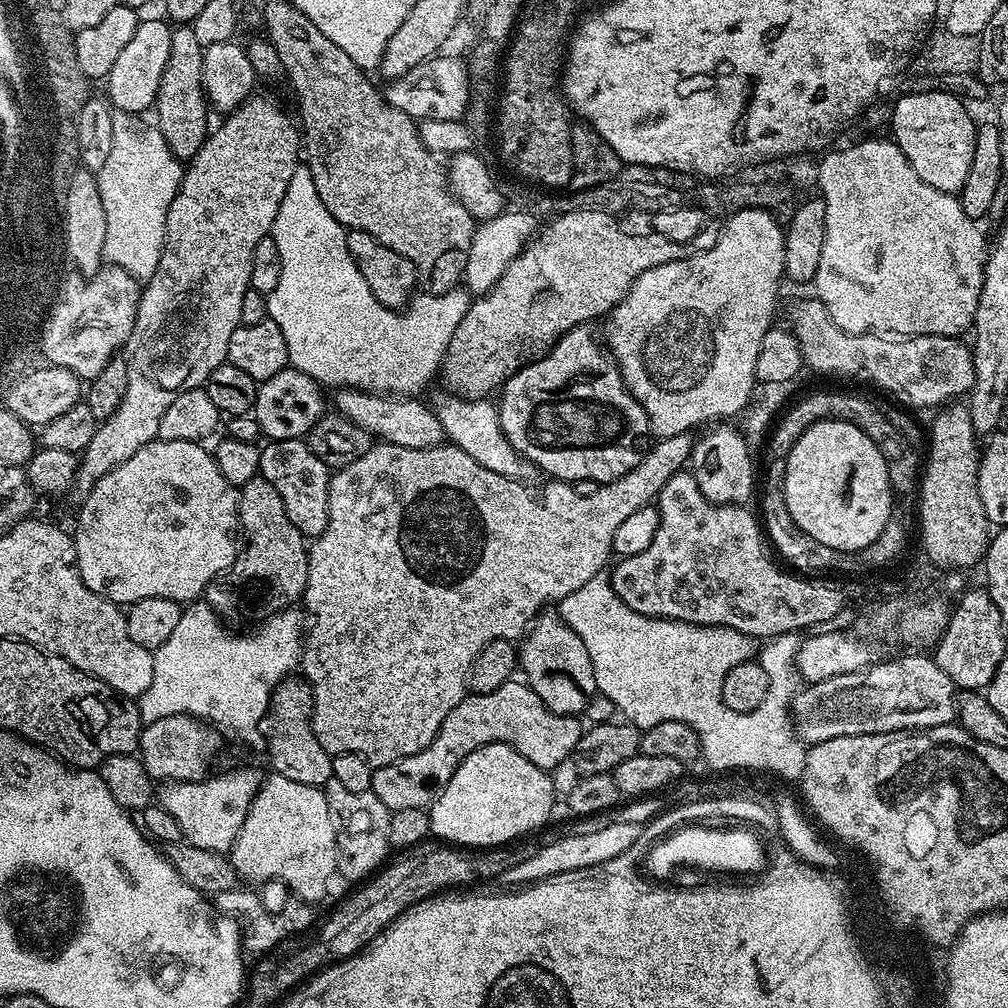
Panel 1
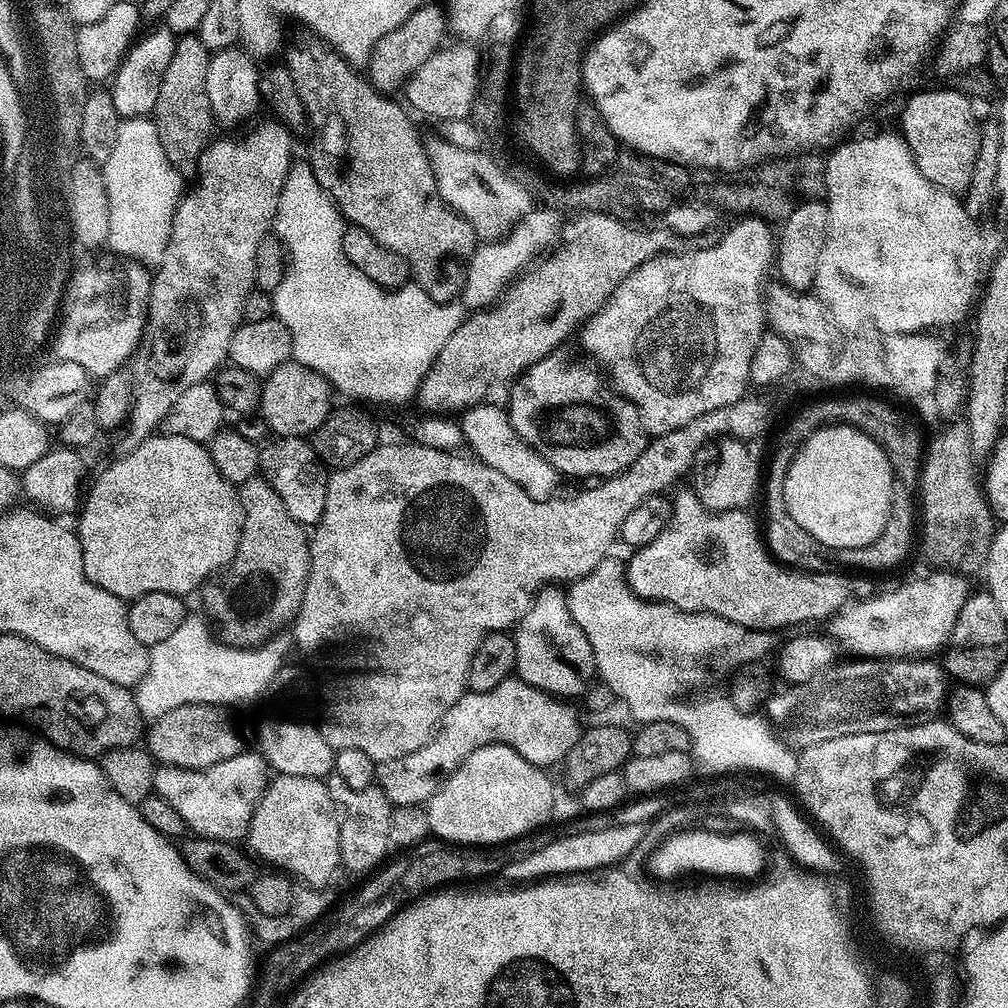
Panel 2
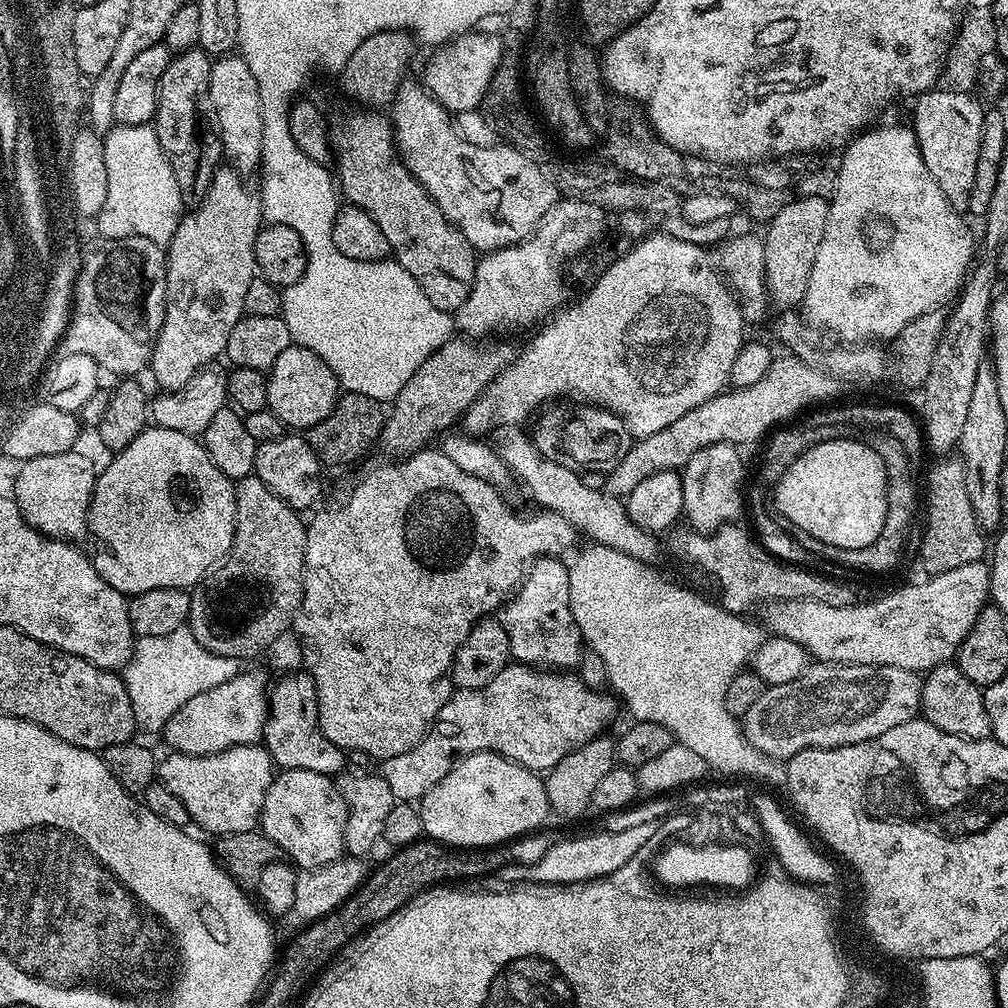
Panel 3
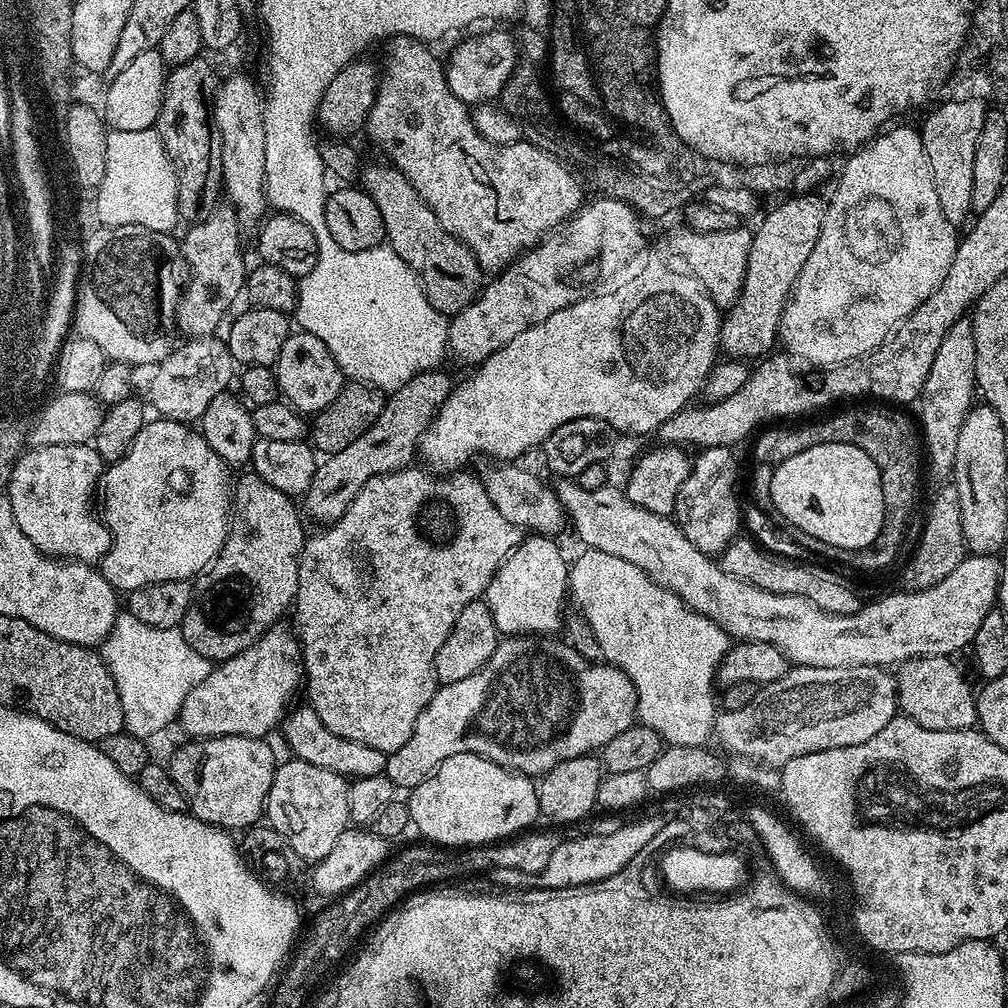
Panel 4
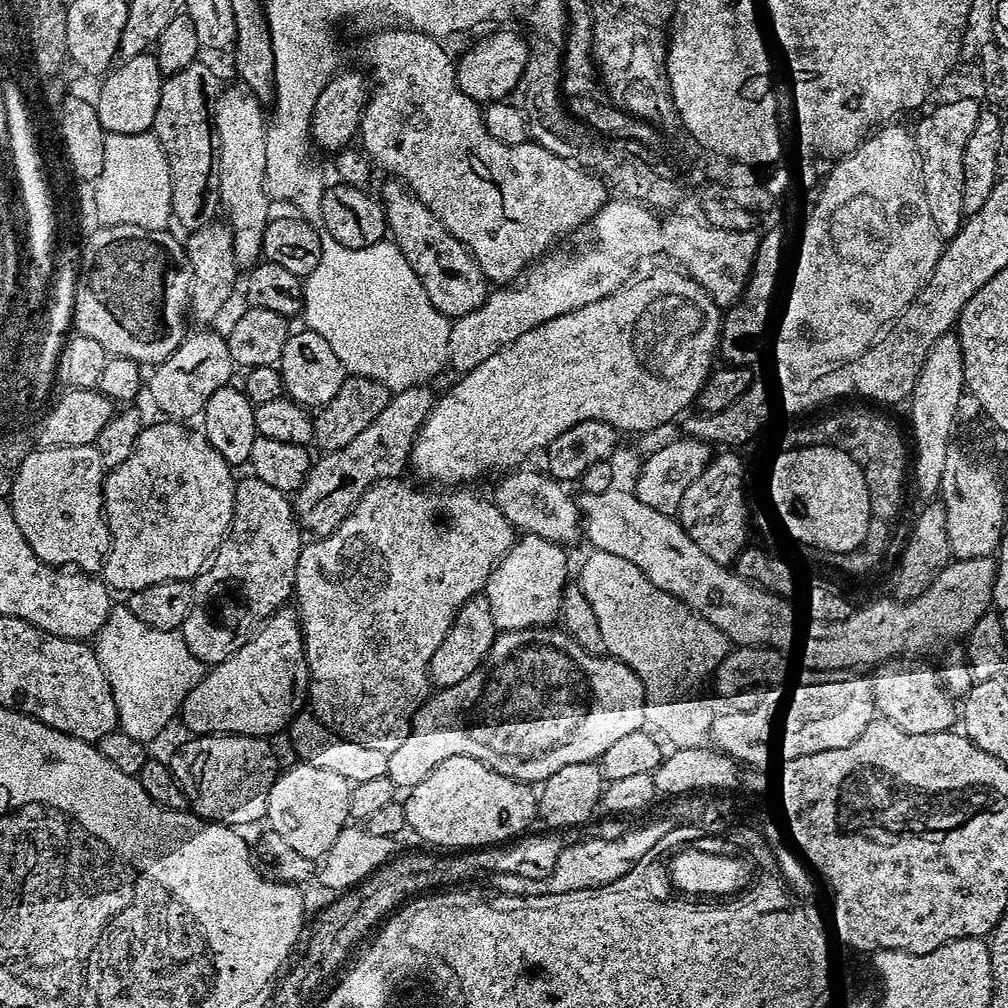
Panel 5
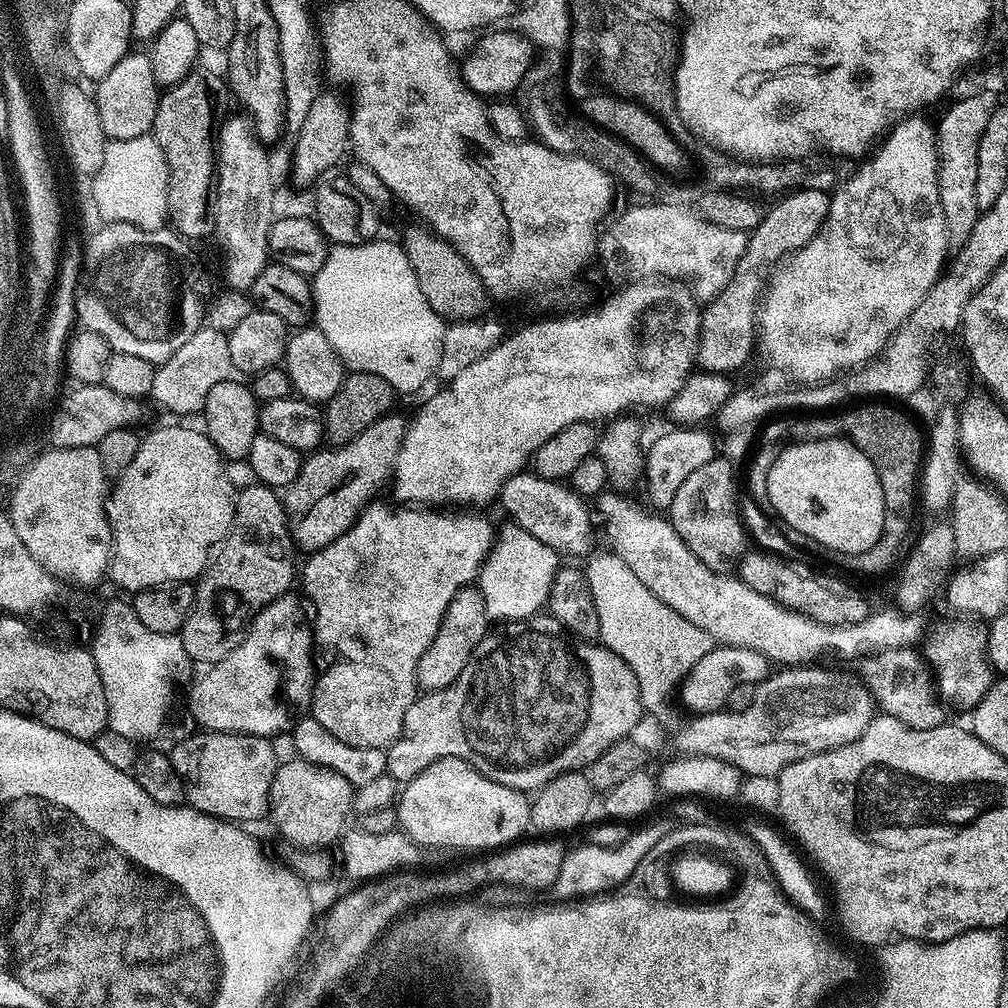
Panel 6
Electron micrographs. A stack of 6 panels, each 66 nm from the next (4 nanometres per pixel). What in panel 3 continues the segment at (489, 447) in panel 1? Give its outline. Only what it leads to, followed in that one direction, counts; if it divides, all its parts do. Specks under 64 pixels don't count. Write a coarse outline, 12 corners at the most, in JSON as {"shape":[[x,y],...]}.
{"shape":[[516,426],[494,447],[541,509],[589,541],[652,562],[657,537]]}

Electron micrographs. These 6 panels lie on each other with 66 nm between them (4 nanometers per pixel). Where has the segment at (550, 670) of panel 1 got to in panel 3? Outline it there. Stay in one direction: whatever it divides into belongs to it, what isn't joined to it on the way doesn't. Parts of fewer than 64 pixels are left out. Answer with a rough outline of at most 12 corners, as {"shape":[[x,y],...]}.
{"shape":[[541,558],[503,605],[513,661],[576,670],[569,565]]}

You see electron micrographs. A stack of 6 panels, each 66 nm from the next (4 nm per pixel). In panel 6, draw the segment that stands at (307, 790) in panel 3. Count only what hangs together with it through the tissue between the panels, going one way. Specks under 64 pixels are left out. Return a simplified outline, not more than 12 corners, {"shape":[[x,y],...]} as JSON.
{"shape":[[297,759],[277,767],[270,817],[299,849],[341,839],[354,787]]}

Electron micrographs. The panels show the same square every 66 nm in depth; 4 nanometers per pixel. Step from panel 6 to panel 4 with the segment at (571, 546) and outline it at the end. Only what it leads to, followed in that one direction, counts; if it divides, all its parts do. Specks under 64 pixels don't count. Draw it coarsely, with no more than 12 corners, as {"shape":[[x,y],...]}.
{"shape":[[484,458],[474,475],[508,524],[566,524],[555,491],[516,462]]}

